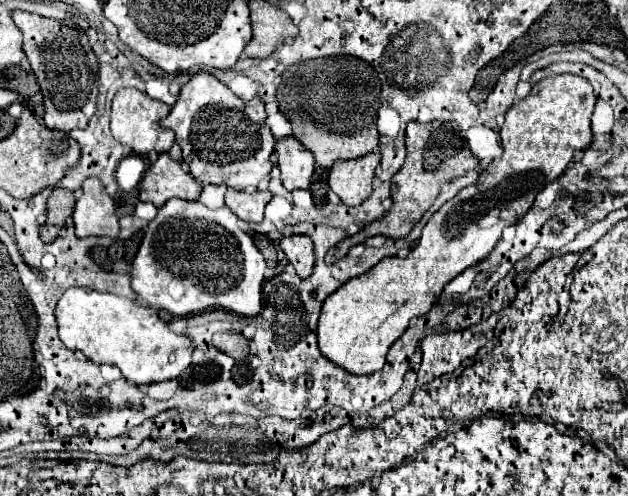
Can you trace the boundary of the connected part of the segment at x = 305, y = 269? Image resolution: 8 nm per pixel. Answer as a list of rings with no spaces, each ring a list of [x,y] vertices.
[[[292,235],[280,241],[282,251],[286,253],[288,261],[294,265],[300,279],[310,277],[314,269],[314,243],[306,235]]]

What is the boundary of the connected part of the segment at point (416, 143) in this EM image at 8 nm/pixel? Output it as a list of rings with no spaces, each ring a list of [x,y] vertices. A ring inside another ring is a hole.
[[[410,121],[406,129],[406,151],[408,151],[406,163],[402,165],[400,173],[392,177],[390,211],[380,221],[374,221],[372,225],[364,227],[358,235],[350,237],[352,243],[360,243],[372,235],[384,235],[392,239],[406,237],[412,231],[412,227],[422,219],[422,215],[428,211],[428,207],[434,203],[434,199],[440,193],[440,187],[456,177],[466,175],[478,165],[478,159],[468,149],[466,139],[460,135],[460,129],[452,123],[442,123],[442,121],[430,121],[430,123]]]

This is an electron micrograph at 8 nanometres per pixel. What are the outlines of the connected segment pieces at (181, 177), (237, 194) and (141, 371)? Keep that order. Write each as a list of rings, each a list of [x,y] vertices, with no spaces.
[[[168,153],[160,155],[140,181],[140,201],[152,201],[156,207],[162,207],[172,197],[198,199],[200,191],[202,183],[198,183],[180,161],[170,159]]]
[[[226,191],[226,207],[232,209],[236,217],[240,217],[246,223],[262,223],[264,219],[264,207],[272,199],[270,191]]]
[[[74,287],[60,297],[56,321],[60,339],[68,349],[82,351],[94,363],[116,365],[136,385],[176,379],[192,363],[190,337],[170,331],[156,309],[142,307],[132,299]]]

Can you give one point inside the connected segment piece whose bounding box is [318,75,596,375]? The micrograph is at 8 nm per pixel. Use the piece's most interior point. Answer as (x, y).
(359, 322)

